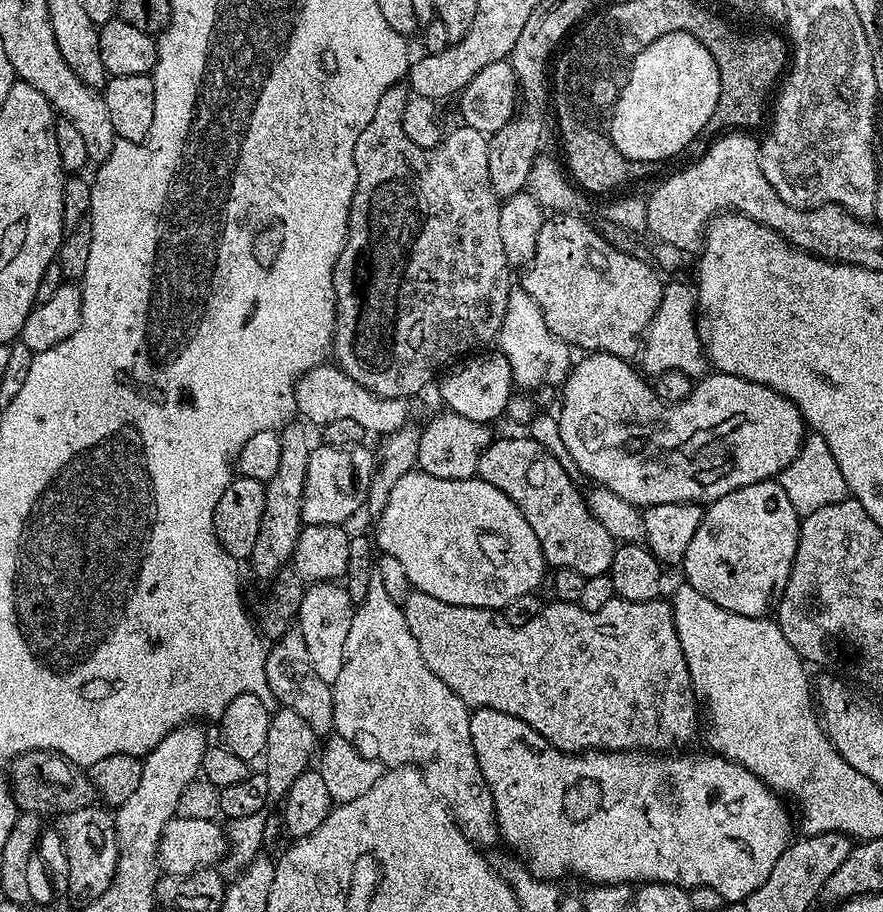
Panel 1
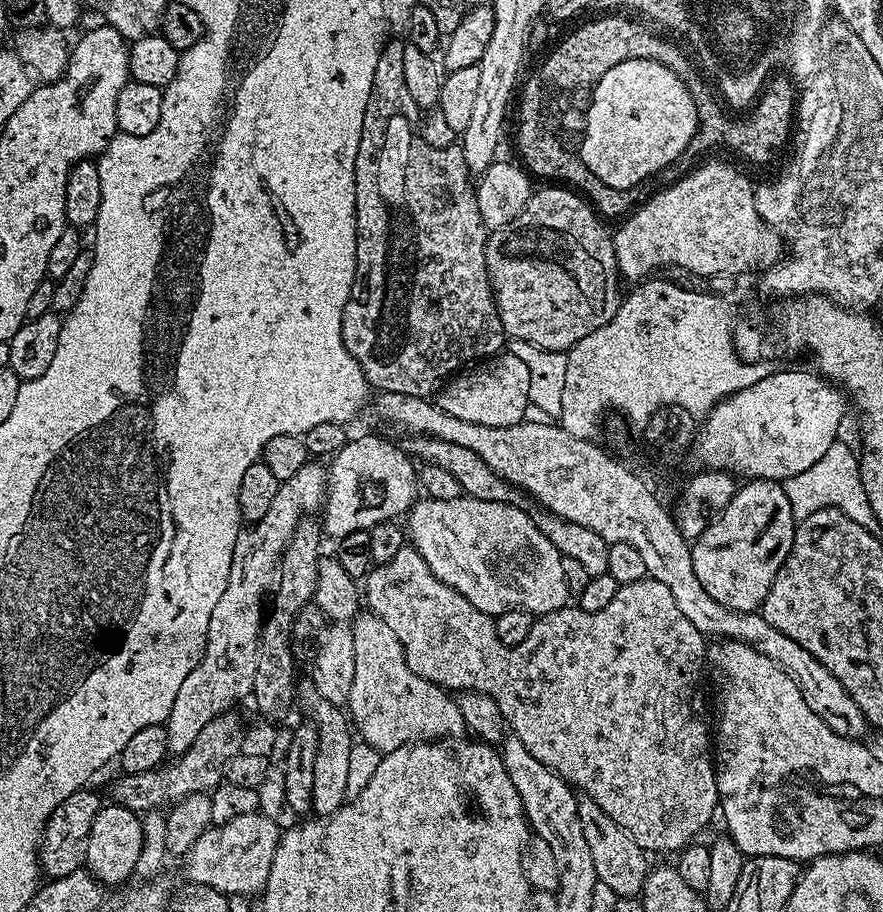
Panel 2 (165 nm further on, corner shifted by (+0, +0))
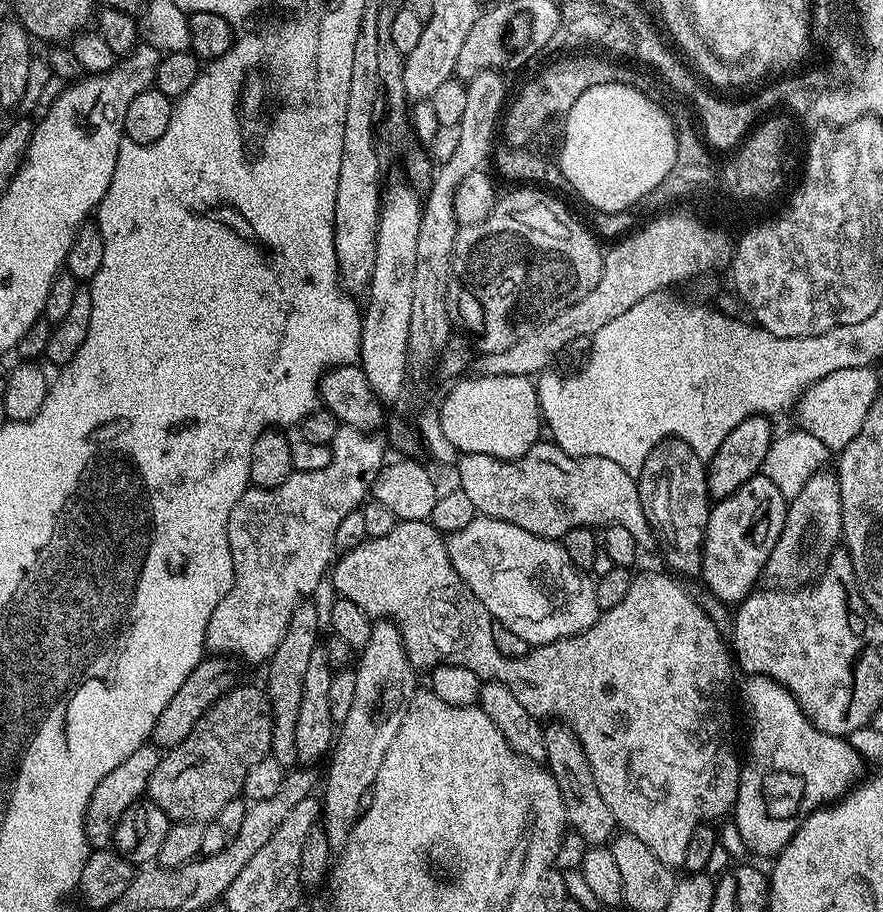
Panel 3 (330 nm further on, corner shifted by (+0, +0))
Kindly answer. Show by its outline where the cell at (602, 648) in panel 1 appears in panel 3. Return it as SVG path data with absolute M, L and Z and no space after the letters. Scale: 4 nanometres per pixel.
M401 520L394 526L394 530L390 530L390 534L382 534L382 538L363 540L358 547L343 553L333 563L330 569L330 581L332 580L333 586L336 587L337 597L354 602L354 606L358 606L368 616L391 618L394 621L402 634L402 642L406 646L406 654L413 668L431 670L440 664L466 666L466 670L474 670L474 674L478 674L481 681L505 684L510 694L514 694L514 698L518 698L518 702L526 706L531 716L551 718L572 728L586 750L586 758L590 758L590 766L594 770L594 782L602 794L602 799L606 801L606 806L610 806L610 814L614 814L617 825L623 831L634 834L634 838L640 839L650 850L650 854L658 858L658 862L676 870L684 863L686 846L690 842L690 834L694 834L696 827L702 822L716 822L719 816L724 816L727 812L729 815L735 809L742 760L739 755L736 757L736 744L732 741L732 704L728 701L728 691L732 688L732 668L734 672L733 653L726 643L725 635L723 638L720 634L721 627L708 617L703 603L699 599L695 600L680 585L683 583L675 575L664 572L637 571L632 577L626 598L622 598L618 606L603 609L594 626L549 644L535 645L528 653L518 658L506 658L498 650L498 646L494 646L492 615L488 613L486 606L482 606L482 602L478 602L478 598L468 589L466 582L462 582L458 570L454 570L450 562L445 533L439 532L428 520Z

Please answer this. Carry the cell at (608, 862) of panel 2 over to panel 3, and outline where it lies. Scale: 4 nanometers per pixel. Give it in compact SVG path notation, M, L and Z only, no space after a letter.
M548 722L544 729L544 760L548 772L558 782L558 790L562 794L562 806L566 806L568 828L576 831L588 846L604 846L611 841L618 825L614 814L610 814L610 806L602 799L602 794L594 782L594 770L590 766L590 758L586 758L586 750L582 742L568 725L559 722Z

